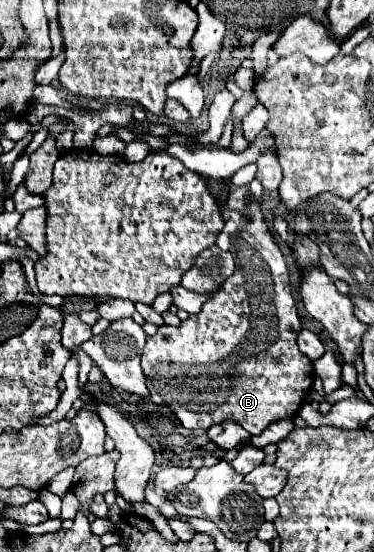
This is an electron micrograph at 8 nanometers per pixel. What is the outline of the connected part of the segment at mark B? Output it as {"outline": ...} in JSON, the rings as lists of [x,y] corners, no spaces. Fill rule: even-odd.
{"outline":[[[231,187],[227,207],[249,215],[249,225],[235,235],[237,239],[231,239],[229,251],[235,257],[235,273],[219,287],[219,291],[207,297],[199,313],[189,315],[179,327],[163,325],[153,337],[147,337],[147,345],[141,355],[141,367],[147,377],[151,401],[155,405],[167,405],[185,429],[191,429],[195,419],[201,429],[209,429],[223,421],[235,421],[251,435],[261,435],[271,423],[295,417],[313,385],[311,359],[299,353],[295,341],[301,331],[301,323],[291,295],[285,259],[263,223],[259,205],[253,203],[251,207],[245,207],[245,199],[247,187]]]}

